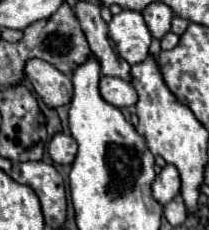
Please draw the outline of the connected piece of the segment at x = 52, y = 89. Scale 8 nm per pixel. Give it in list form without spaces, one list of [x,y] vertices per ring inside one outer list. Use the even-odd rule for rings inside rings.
[[[30,60],[26,64],[26,78],[34,86],[36,96],[48,108],[60,108],[72,100],[72,78],[44,60]]]

